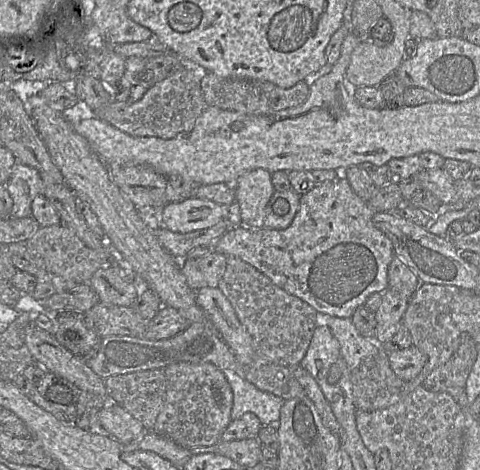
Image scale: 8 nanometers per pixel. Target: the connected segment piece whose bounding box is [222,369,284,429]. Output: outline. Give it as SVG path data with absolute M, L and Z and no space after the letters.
M225 369L222 372L233 392L231 420L236 420L245 413L253 413L258 417L262 426L272 426L278 429L280 410L284 400L259 390L232 370Z

